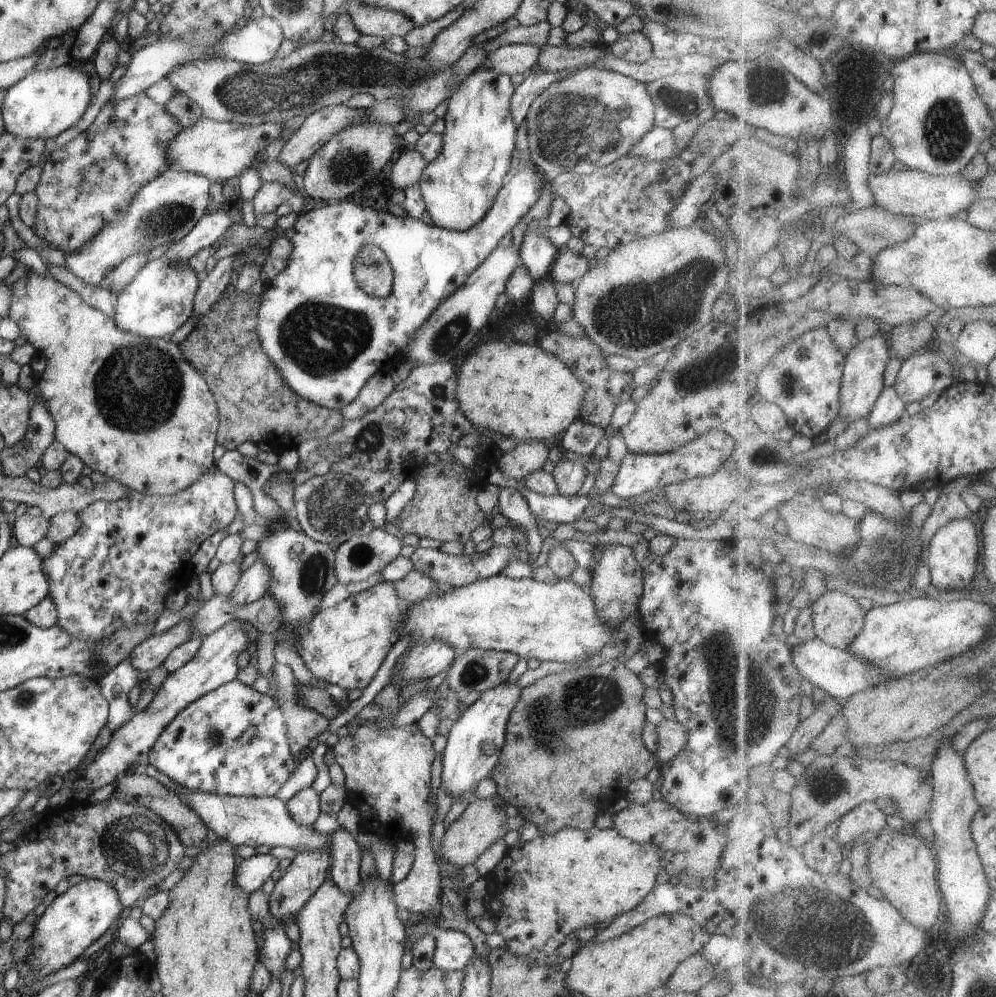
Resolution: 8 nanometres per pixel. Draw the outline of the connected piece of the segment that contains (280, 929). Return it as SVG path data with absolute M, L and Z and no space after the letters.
M268 917L263 924L264 935L262 948L259 948L258 960L270 972L271 976L275 976L281 980L281 974L286 971L286 958L292 952L292 943L282 920Z

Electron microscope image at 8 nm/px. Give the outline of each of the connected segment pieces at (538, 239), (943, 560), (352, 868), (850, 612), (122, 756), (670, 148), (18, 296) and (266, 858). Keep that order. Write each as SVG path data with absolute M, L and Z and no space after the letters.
M539 220L538 228L524 234L520 248L520 258L530 272L528 276L535 283L550 277L549 272L556 258L562 254L551 241L546 238L545 232L550 229L546 221Z
M971 517L952 520L944 528L940 528L928 551L928 566L933 574L932 589L963 590L970 582L974 582L980 568L980 534L976 522Z
M343 827L330 834L330 852L332 865L330 878L344 894L359 890L361 885L360 861L361 847Z
M830 590L813 608L817 637L827 644L848 649L864 632L868 611L844 590Z
M238 618L230 620L202 639L196 656L175 672L169 673L160 688L155 690L150 706L142 712L135 713L126 724L114 730L108 746L102 748L95 758L89 759L83 765L81 773L74 781L74 794L82 790L96 791L114 783L114 780L119 775L124 775L132 764L142 764L145 767L148 763L148 754L156 744L158 736L186 706L202 698L204 694L234 681L240 671L237 664L238 656L246 651L250 644L246 632L242 629L242 624L245 623L247 622Z
M654 127L650 132L646 132L646 136L640 142L636 142L630 148L627 156L660 161L678 157L684 149L676 142L672 129Z
M29 269L23 278L12 284L11 289L12 302L10 302L10 312L8 312L7 318L14 320L20 326L20 336L26 340L26 343L31 343L36 348L37 354L42 352L46 358L46 370L36 377L36 388L44 400L44 406L50 410L50 414L54 418L55 441L60 442L69 454L78 456L92 471L101 472L108 479L124 484L132 491L153 496L172 496L172 494L188 488L190 484L194 484L202 474L206 474L214 466L213 451L217 445L219 426L215 397L204 376L186 362L178 344L162 338L142 338L142 336L135 336L130 332L120 330L113 318L108 318L106 314L88 306L76 292L55 280L51 275L40 276Z
M272 854L255 855L246 860L241 859L240 864L234 870L234 884L248 894L262 889L279 864L279 860Z

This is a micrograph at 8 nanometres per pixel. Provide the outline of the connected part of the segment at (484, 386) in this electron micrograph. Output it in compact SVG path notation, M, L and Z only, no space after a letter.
M503 339L480 344L462 358L457 378L455 398L468 421L516 442L559 437L579 418L586 396L586 386L562 360L528 342Z

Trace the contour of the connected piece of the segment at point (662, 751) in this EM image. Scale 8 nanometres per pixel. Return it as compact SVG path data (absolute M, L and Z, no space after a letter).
M666 720L657 726L658 732L658 750L656 750L656 759L660 763L672 760L674 756L678 756L688 742L688 730L674 720Z

